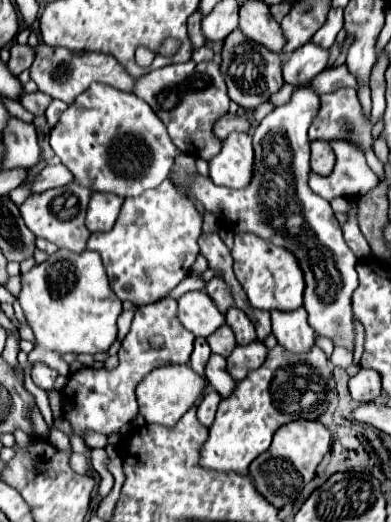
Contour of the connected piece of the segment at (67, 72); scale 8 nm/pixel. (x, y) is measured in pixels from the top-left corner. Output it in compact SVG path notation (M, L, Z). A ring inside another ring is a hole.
M43 43L37 45L37 55L31 65L31 79L37 83L39 91L47 93L53 99L65 101L67 105L71 105L75 101L75 97L81 95L95 81L111 85L121 91L133 91L133 83L135 83L135 79L125 71L125 67L121 67L117 63L117 59L113 59L113 55L89 53L89 51L87 53L69 51L65 47L49 47Z

